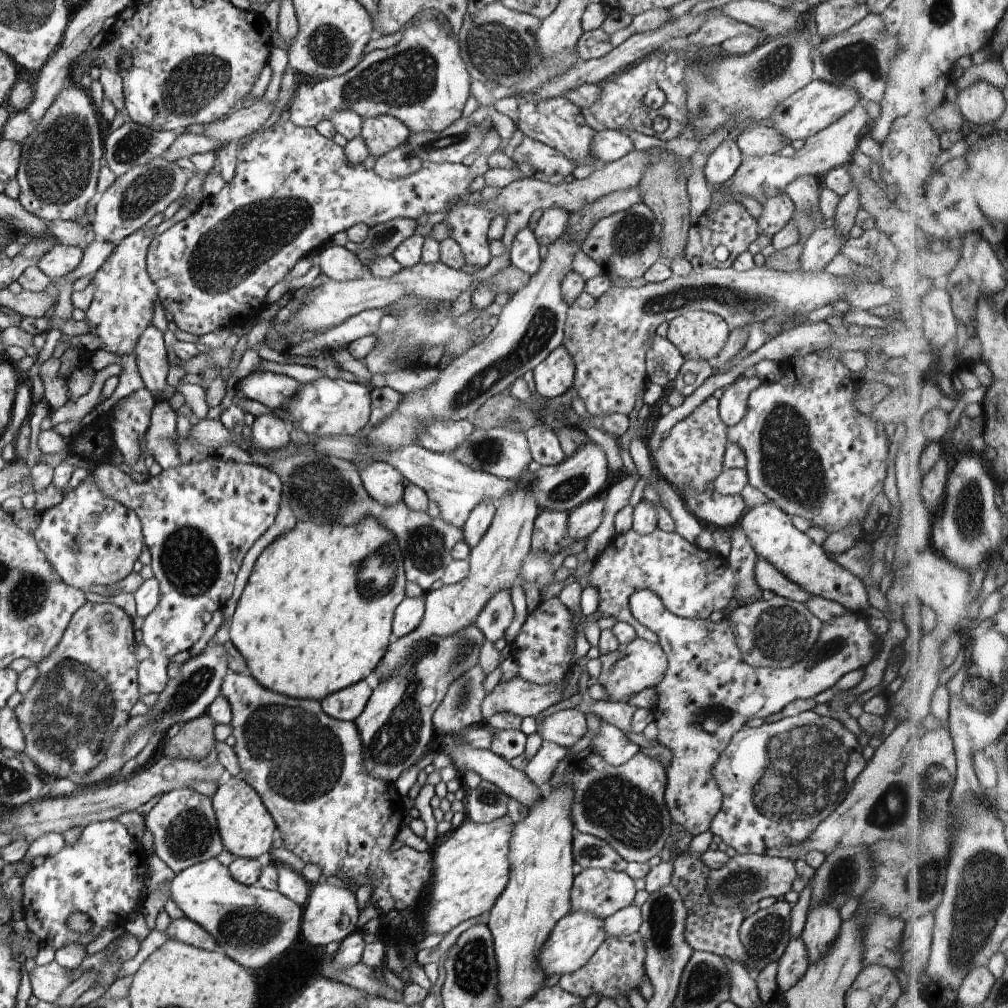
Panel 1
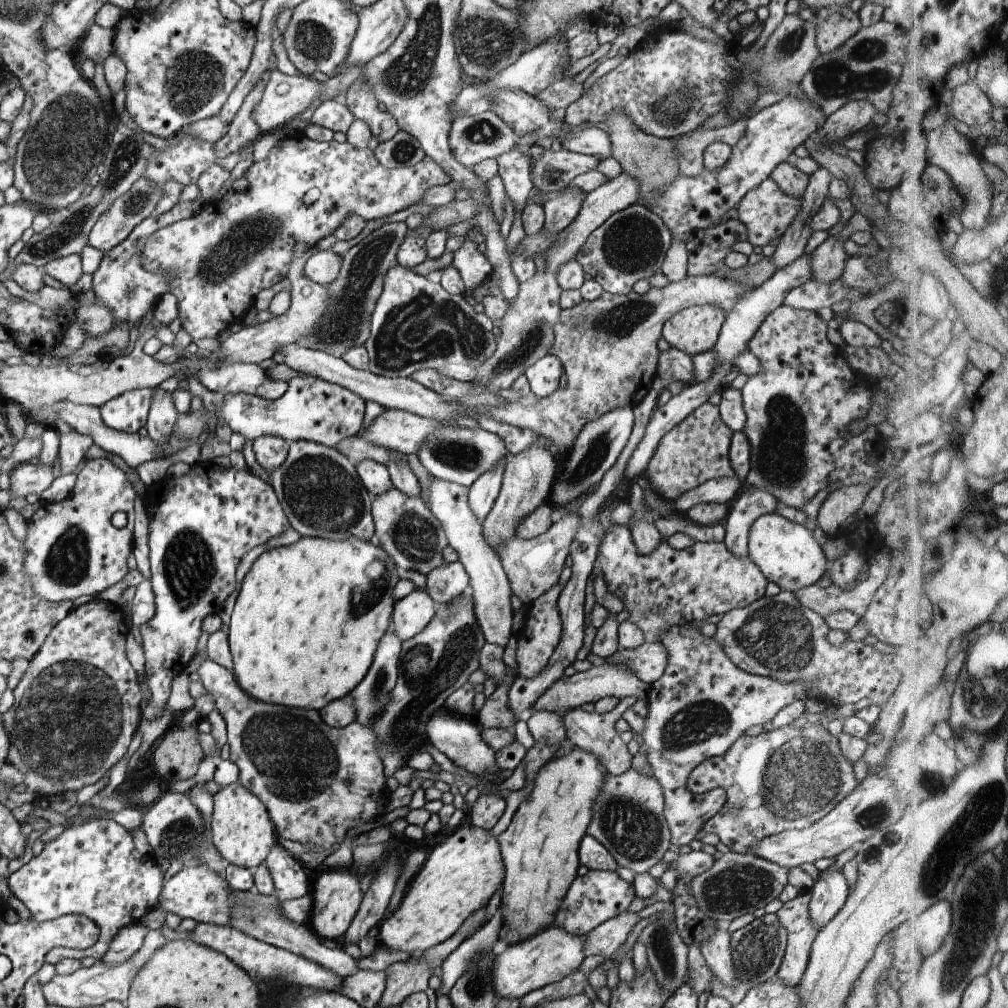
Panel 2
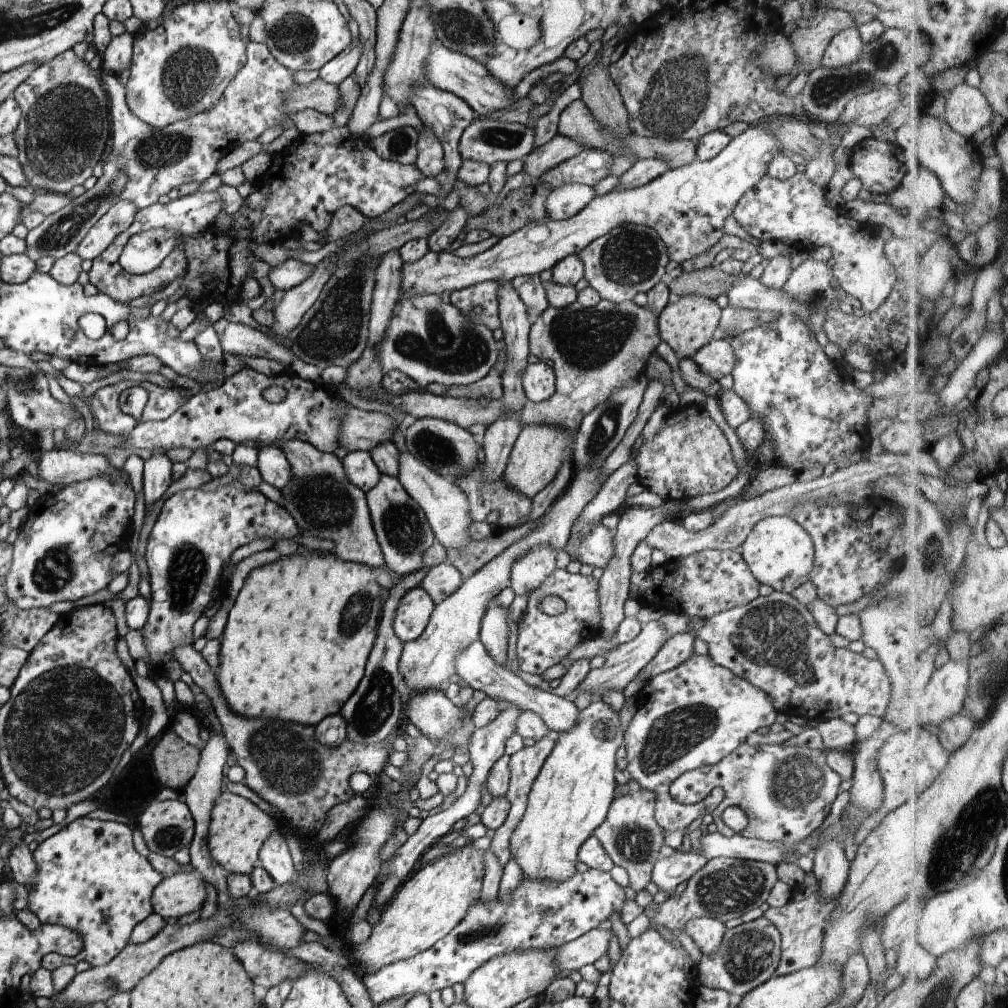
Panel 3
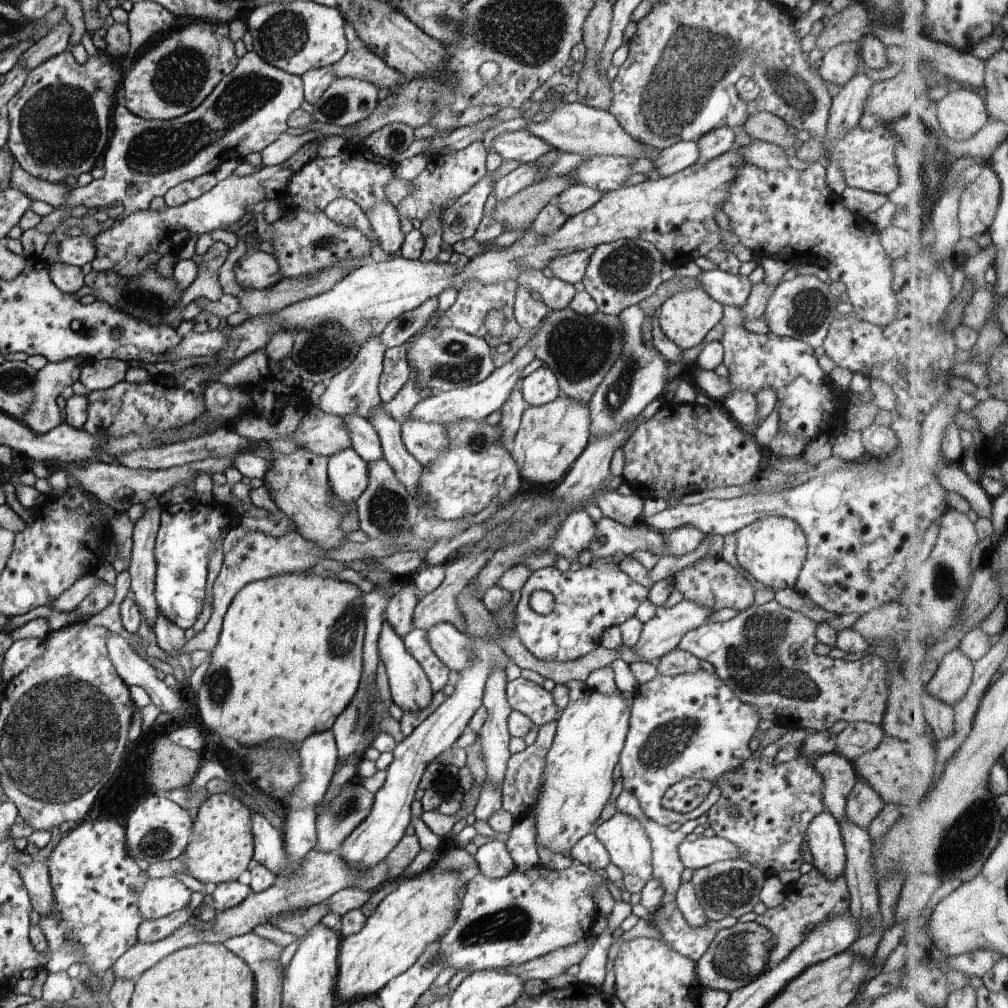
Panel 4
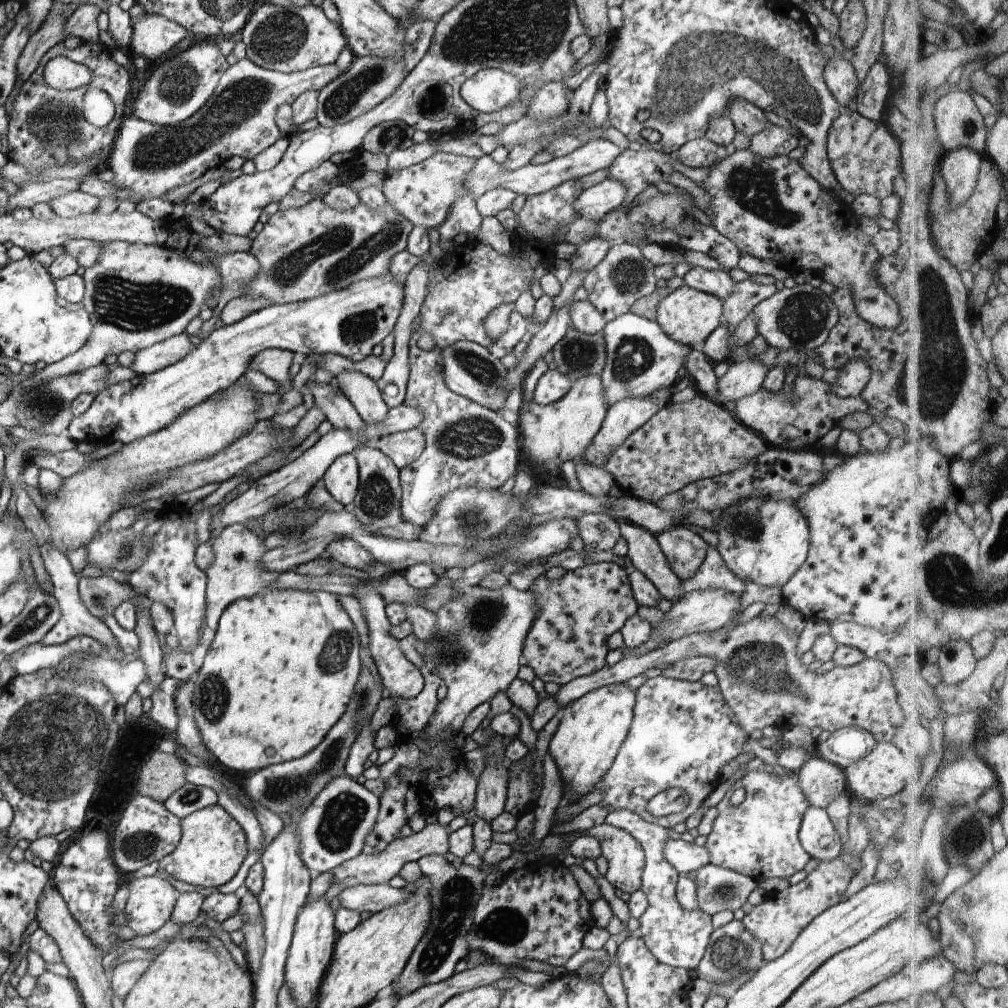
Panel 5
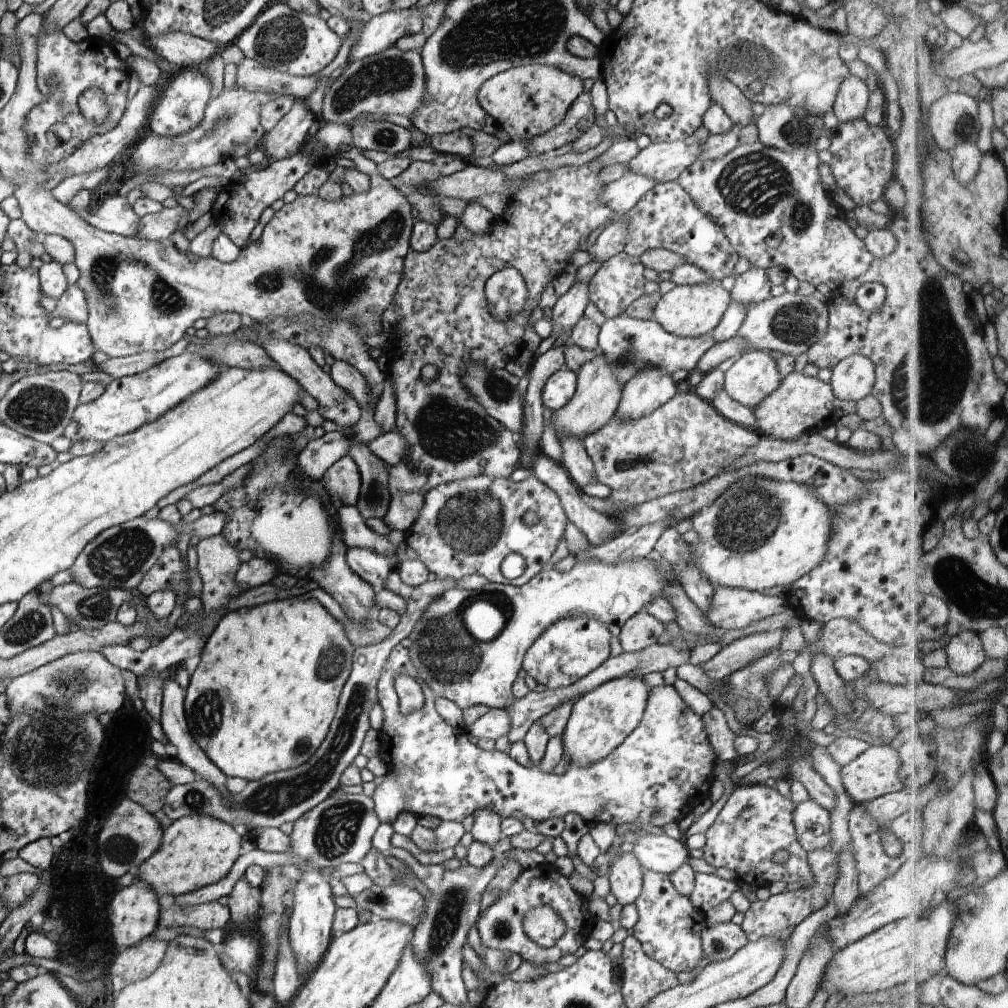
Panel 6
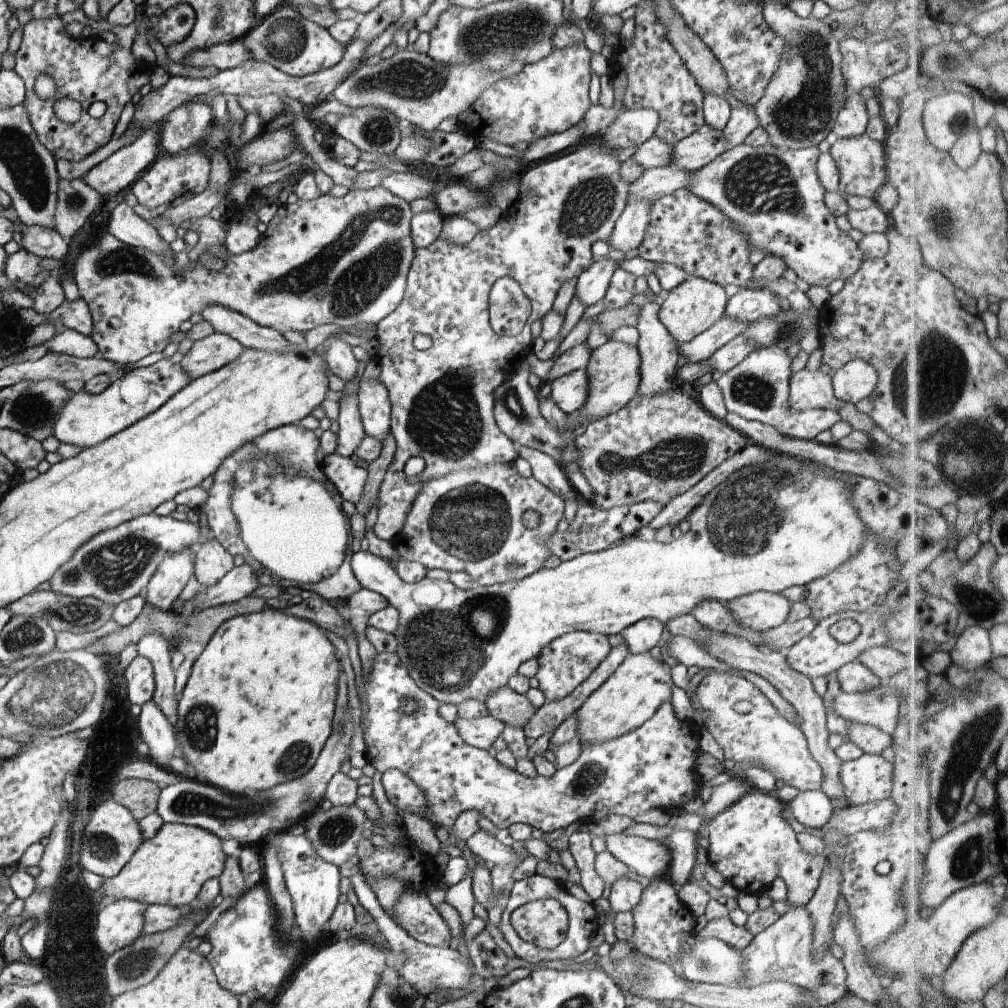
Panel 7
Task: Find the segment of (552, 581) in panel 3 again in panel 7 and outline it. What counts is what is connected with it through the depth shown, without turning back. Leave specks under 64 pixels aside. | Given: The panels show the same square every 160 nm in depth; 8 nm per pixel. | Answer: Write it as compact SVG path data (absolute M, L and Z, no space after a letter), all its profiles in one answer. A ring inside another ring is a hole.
M572 631L557 636L541 650L541 654L537 657L539 668L535 676L545 700L557 701L570 694L598 668L610 651L608 637L600 633Z

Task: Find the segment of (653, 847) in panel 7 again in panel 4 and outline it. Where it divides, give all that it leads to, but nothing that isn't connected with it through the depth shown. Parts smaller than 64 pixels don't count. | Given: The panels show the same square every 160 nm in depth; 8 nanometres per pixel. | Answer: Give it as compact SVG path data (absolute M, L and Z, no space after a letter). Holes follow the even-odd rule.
M714 835L698 836L694 841L684 840L678 845L678 854L685 868L696 870L716 861L740 859L743 852L727 838Z

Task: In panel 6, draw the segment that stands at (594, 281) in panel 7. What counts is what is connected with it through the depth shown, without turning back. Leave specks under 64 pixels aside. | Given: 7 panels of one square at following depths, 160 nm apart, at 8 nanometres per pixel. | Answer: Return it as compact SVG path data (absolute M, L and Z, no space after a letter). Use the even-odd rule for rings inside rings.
M576 281L564 295L558 297L554 308L550 310L553 334L561 335L566 330L572 330L584 314L588 301L589 282L586 281Z

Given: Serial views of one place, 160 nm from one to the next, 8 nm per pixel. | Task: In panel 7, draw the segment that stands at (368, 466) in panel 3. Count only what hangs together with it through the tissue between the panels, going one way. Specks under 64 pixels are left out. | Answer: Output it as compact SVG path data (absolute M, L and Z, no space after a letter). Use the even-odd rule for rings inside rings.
M336 452L328 454L322 469L345 501L356 504L360 500L368 476L366 469Z

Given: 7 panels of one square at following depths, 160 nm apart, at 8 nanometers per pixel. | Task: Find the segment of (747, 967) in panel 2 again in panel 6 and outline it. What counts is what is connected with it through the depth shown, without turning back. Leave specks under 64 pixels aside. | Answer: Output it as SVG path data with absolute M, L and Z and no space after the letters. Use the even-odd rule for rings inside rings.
M733 921L706 926L702 929L701 940L705 959L712 963L728 960L749 942L741 925Z

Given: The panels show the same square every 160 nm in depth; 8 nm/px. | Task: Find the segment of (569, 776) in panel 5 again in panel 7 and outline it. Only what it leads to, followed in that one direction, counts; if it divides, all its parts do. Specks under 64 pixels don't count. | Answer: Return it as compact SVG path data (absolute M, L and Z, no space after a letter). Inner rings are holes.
M640 653L637 655L628 654L622 664L612 673L612 676L597 688L588 700L577 710L577 733L582 745L595 745L606 742L642 726L659 709L659 706L666 701L670 701L675 688L670 676L671 667L665 662L659 662L651 653Z

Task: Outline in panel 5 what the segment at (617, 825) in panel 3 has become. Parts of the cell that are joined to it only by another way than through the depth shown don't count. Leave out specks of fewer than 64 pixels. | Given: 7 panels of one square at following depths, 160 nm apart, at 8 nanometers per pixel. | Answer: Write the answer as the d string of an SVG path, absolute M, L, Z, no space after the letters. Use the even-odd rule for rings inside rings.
M606 822L586 833L600 843L601 854L607 860L608 882L628 894L640 889L645 865L645 852L640 843L629 832Z

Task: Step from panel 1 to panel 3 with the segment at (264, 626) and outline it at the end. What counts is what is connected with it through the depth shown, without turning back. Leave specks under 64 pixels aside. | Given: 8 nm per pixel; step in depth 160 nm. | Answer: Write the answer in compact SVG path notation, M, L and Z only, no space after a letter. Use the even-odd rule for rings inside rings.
M305 551L278 557L274 562L259 566L249 572L243 587L229 610L227 623L221 636L219 665L214 671L219 689L226 697L227 705L233 713L248 718L282 719L284 721L318 724L326 715L340 712L341 706L358 688L365 673L365 666L377 637L380 611L383 608L382 586L376 581L377 571L359 561L345 561L334 552Z

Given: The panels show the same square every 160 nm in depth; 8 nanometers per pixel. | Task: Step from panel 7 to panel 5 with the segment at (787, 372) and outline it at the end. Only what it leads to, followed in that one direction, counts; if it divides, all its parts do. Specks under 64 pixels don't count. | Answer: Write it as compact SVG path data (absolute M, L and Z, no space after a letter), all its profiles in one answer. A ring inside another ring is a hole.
M744 359L742 361L734 361L730 368L721 377L717 377L718 401L725 401L726 406L734 403L743 396L754 394L761 388L767 370L762 363L758 361Z

